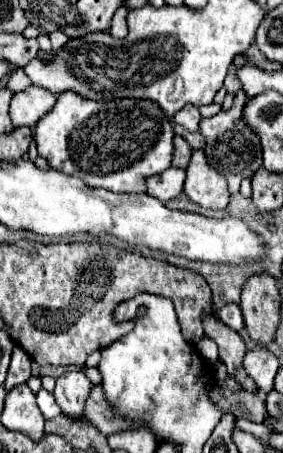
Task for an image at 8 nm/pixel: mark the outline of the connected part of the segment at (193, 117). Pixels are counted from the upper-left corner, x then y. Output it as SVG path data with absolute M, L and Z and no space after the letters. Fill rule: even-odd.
M192 104L184 106L178 114L174 114L174 122L180 124L180 126L184 126L186 130L198 130L200 120L202 120L202 116L200 116L198 108L192 106Z

